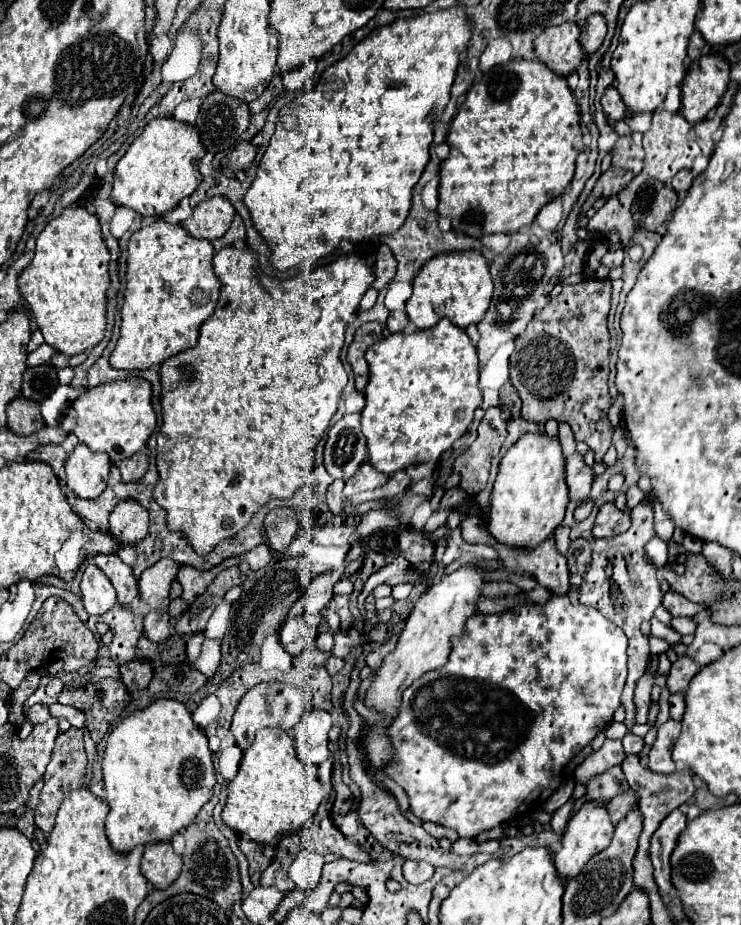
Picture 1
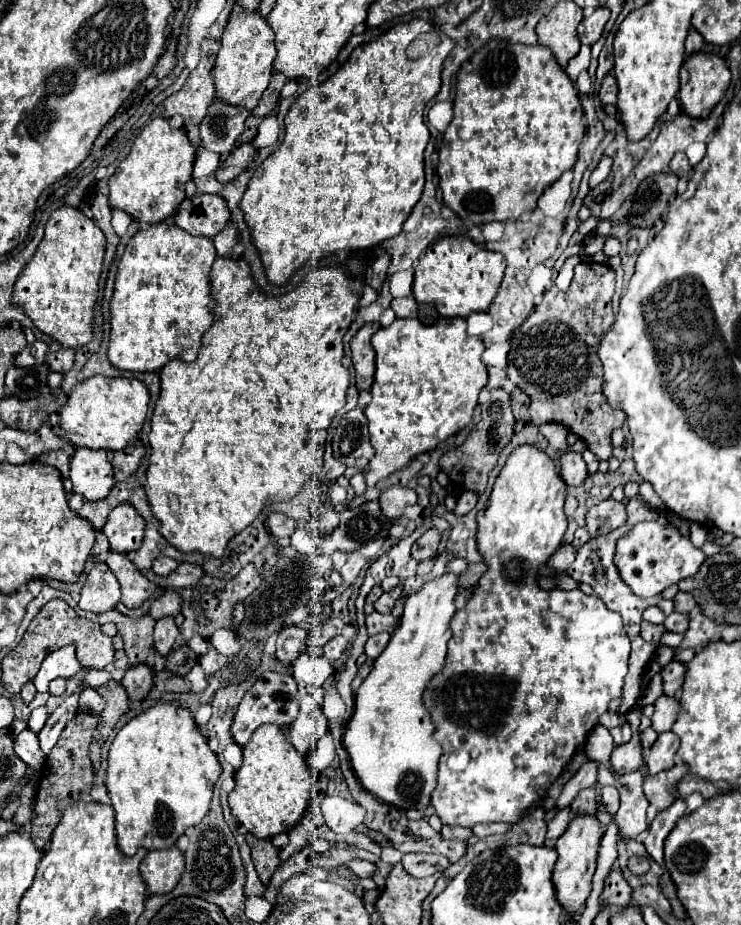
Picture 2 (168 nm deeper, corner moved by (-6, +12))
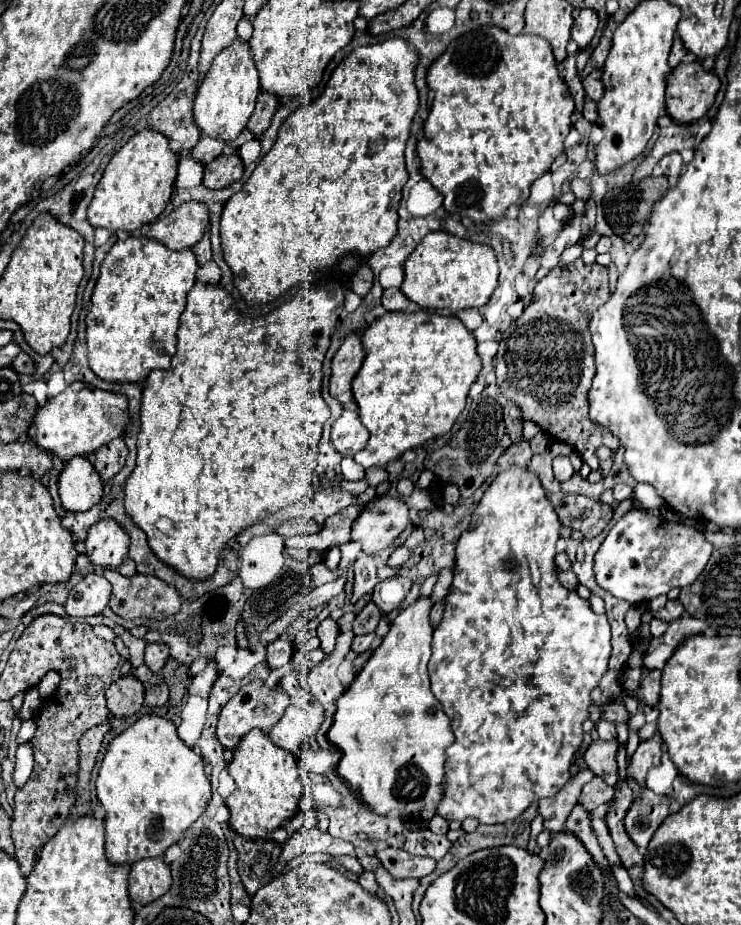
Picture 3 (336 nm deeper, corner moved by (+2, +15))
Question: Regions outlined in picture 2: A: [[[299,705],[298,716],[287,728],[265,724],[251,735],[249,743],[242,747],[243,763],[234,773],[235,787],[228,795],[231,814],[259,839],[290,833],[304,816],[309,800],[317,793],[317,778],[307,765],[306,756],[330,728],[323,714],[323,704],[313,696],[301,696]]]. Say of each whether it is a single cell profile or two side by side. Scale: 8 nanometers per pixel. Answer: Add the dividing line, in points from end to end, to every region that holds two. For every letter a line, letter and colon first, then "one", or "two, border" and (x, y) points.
A: two, border (285, 728), (285, 736), (305, 757)

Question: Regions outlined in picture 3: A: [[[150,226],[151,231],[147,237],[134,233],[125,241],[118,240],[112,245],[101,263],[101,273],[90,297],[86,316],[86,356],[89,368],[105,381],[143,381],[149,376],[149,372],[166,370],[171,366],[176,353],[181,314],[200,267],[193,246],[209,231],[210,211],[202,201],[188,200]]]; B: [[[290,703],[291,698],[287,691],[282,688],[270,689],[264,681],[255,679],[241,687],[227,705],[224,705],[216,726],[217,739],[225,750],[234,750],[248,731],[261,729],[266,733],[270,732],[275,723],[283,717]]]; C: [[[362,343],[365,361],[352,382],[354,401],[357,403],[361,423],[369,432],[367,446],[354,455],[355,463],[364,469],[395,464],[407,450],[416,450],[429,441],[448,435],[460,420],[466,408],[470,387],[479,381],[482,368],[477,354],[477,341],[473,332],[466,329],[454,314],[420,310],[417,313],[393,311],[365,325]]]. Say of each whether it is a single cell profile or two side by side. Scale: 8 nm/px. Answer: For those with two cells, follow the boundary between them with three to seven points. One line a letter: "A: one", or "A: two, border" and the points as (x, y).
A: two, border (148, 236), (164, 243), (169, 248), (192, 248)
B: one
C: one

